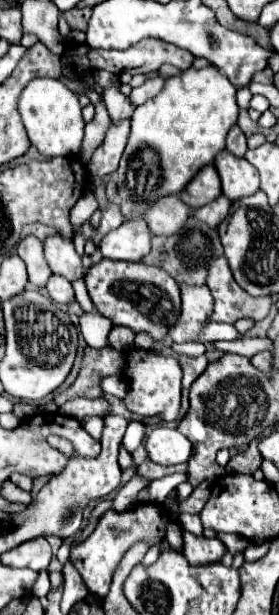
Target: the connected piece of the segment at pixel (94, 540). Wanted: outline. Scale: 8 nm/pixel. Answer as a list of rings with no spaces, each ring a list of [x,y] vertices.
[[[142,503],[138,507],[132,507],[128,511],[116,513],[116,511],[108,511],[104,513],[104,517],[100,519],[98,527],[94,529],[94,533],[80,545],[72,545],[72,561],[78,569],[78,573],[82,575],[88,591],[100,599],[106,597],[106,593],[110,591],[110,583],[112,583],[112,575],[120,563],[120,559],[124,557],[124,553],[140,539],[146,539],[150,545],[160,543],[160,549],[168,549],[166,545],[166,525],[172,519],[168,517],[168,513],[164,513],[158,505],[154,503]]]

